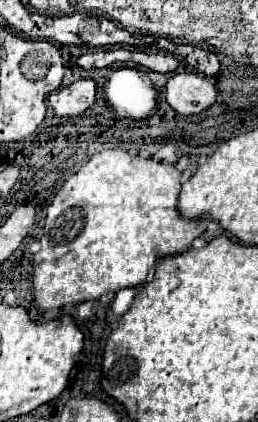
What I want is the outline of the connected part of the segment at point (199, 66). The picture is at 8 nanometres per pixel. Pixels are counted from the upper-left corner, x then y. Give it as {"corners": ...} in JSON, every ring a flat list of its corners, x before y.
{"corners":[[176,46,174,54,188,66,196,68,200,74,216,76,220,72,220,60,214,52,208,52,198,46]]}

